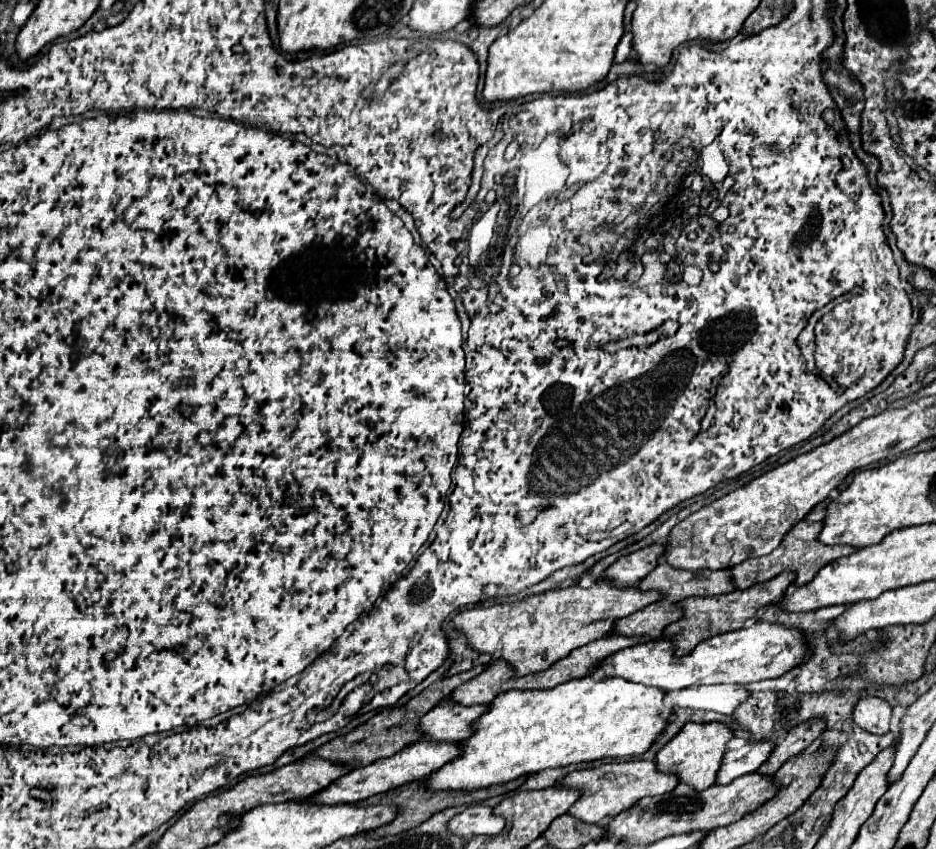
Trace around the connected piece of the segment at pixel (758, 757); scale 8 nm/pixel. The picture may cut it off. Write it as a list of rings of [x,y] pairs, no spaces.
[[[748,742],[746,746],[726,752],[716,776],[716,784],[728,784],[730,780],[756,772],[760,764],[770,756],[772,742]]]

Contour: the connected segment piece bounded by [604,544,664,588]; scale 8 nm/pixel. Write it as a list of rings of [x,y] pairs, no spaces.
[[[652,544],[642,550],[636,550],[632,554],[626,554],[618,558],[606,572],[604,576],[608,580],[614,580],[614,586],[624,588],[624,586],[634,586],[638,580],[642,580],[654,566],[658,566],[658,560],[662,556],[664,546]]]

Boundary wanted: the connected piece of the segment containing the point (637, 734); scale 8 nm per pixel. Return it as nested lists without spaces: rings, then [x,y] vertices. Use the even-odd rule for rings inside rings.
[[[580,678],[558,684],[550,690],[502,692],[498,694],[498,698],[494,698],[494,702],[488,704],[488,710],[474,720],[472,734],[460,742],[462,754],[426,776],[426,790],[472,792],[494,784],[506,784],[520,776],[542,772],[548,768],[644,754],[664,730],[672,714],[672,710],[664,706],[662,698],[664,690],[654,690],[652,686],[626,682],[622,678],[610,678],[610,682],[590,682],[590,678]]]

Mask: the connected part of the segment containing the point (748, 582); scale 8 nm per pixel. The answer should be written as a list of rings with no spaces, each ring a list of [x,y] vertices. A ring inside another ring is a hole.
[[[802,520],[784,536],[782,544],[774,552],[770,552],[770,554],[766,554],[762,558],[750,558],[746,562],[740,562],[738,566],[732,566],[730,576],[732,576],[734,588],[744,590],[744,588],[750,588],[750,586],[754,586],[758,582],[766,582],[766,580],[770,580],[770,578],[774,578],[774,576],[778,576],[782,572],[794,572],[796,578],[794,578],[792,584],[802,586],[802,584],[810,582],[810,578],[814,578],[816,570],[820,570],[826,562],[832,562],[832,560],[836,560],[840,556],[846,556],[846,554],[854,552],[852,546],[824,546],[822,542],[818,542],[820,530],[822,530],[822,522],[812,522],[810,524],[810,522]]]

